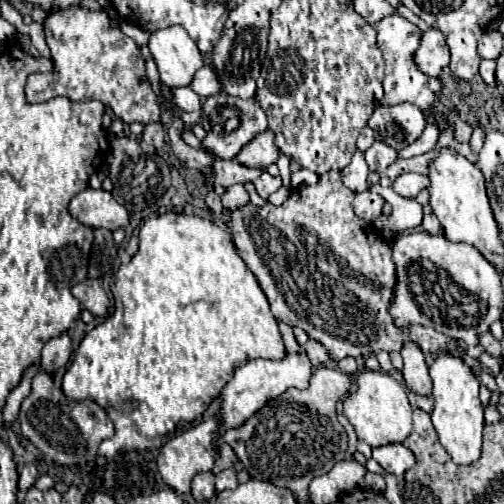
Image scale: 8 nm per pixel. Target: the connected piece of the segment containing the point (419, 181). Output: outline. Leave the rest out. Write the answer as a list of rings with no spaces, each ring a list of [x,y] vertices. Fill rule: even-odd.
[[[404,173],[394,181],[392,187],[400,197],[416,197],[422,189],[430,187],[430,179],[428,175],[420,173]]]

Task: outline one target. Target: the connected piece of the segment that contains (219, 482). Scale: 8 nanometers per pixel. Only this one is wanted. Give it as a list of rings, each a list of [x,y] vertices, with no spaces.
[[[226,469],[222,473],[216,475],[216,491],[226,491],[226,489],[236,489],[238,481],[236,481],[236,471],[234,469]]]

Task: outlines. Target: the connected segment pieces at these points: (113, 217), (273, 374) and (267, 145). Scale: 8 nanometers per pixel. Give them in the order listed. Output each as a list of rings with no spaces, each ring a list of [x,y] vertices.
[[[84,189],[70,201],[68,211],[84,225],[104,227],[108,231],[126,227],[130,221],[128,211],[104,189]]]
[[[286,353],[284,359],[280,361],[266,361],[266,359],[252,359],[240,369],[236,369],[232,381],[222,389],[222,425],[224,427],[238,427],[242,425],[248,417],[252,417],[262,405],[266,405],[270,399],[280,397],[286,389],[296,387],[296,389],[308,389],[312,377],[312,361],[308,359],[306,353]]]
[[[268,129],[260,135],[256,135],[248,145],[244,145],[240,149],[240,153],[236,155],[236,159],[246,165],[246,167],[260,167],[266,169],[268,165],[276,163],[280,151],[274,143],[274,133]]]

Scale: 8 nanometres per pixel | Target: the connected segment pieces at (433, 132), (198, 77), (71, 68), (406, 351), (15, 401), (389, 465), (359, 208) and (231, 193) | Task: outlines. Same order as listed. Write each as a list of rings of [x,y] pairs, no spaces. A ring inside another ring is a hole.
[[[428,123],[424,133],[412,145],[398,151],[398,157],[410,159],[410,157],[416,157],[416,155],[424,155],[424,153],[428,153],[428,151],[432,151],[436,147],[438,137],[440,137],[440,127],[436,123]]]
[[[206,59],[206,65],[194,75],[194,81],[190,83],[190,89],[194,89],[200,97],[210,97],[222,93],[222,81],[218,81],[218,75],[214,73],[214,67],[210,65],[210,59]]]
[[[70,5],[68,9],[52,9],[44,21],[46,43],[52,53],[54,71],[50,73],[32,73],[26,81],[26,99],[30,103],[42,103],[54,97],[68,97],[70,101],[102,101],[114,111],[124,123],[154,123],[160,119],[160,107],[156,95],[146,79],[144,61],[140,57],[138,45],[126,37],[120,27],[112,27],[112,21],[106,11],[90,11],[80,5]]]
[[[408,341],[402,347],[402,359],[404,359],[404,367],[402,367],[402,377],[404,377],[404,385],[408,391],[414,391],[416,395],[424,395],[430,397],[430,375],[428,375],[428,365],[426,365],[426,357],[422,353],[422,349],[418,347],[418,343]]]
[[[38,363],[30,365],[30,367],[26,369],[26,373],[22,375],[18,387],[14,387],[14,389],[10,391],[10,395],[8,395],[8,399],[6,399],[4,413],[2,413],[4,423],[12,423],[12,421],[16,421],[18,411],[20,411],[20,403],[22,403],[22,399],[30,393],[30,381],[32,381],[32,377],[34,377],[38,371],[40,371],[40,365],[38,365]]]
[[[400,443],[372,449],[372,459],[376,459],[392,475],[404,475],[406,469],[414,467],[414,463],[416,463],[412,451],[408,451]]]
[[[362,191],[362,193],[356,193],[356,199],[354,199],[354,213],[368,221],[368,223],[374,223],[380,215],[382,215],[382,207],[384,207],[384,199],[376,193],[376,191]]]
[[[232,185],[228,187],[228,191],[222,195],[222,205],[230,211],[234,209],[240,209],[242,205],[248,205],[250,203],[250,197],[244,189],[244,185]]]

